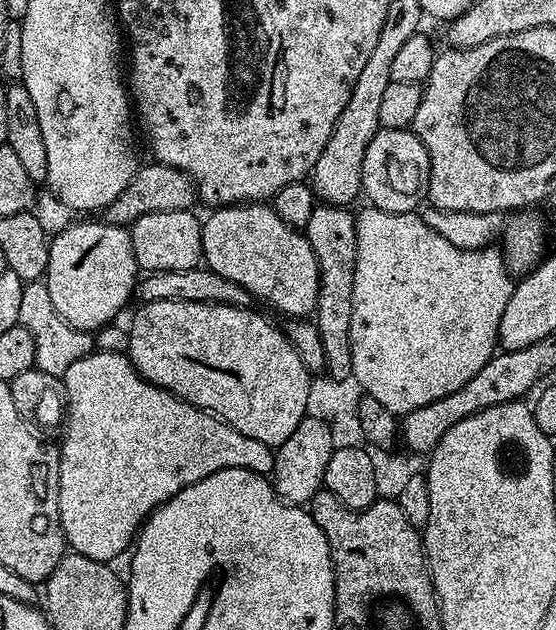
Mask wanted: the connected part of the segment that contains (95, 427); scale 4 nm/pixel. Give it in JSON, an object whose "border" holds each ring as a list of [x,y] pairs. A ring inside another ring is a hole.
{"border":[[[94,350],[93,353],[77,360],[68,368],[64,381],[66,383],[66,417],[64,429],[61,431],[60,457],[58,460],[58,511],[62,521],[62,531],[66,534],[69,549],[76,554],[83,554],[97,562],[113,563],[113,558],[125,555],[131,549],[136,535],[143,522],[176,492],[204,480],[204,476],[212,476],[212,472],[220,472],[224,468],[248,468],[257,474],[267,476],[274,473],[274,450],[268,444],[260,444],[260,440],[252,440],[252,436],[244,436],[244,432],[236,432],[227,422],[209,414],[207,410],[188,404],[183,398],[178,398],[172,392],[144,380],[140,372],[130,362],[126,354],[118,354],[114,350]]]}

